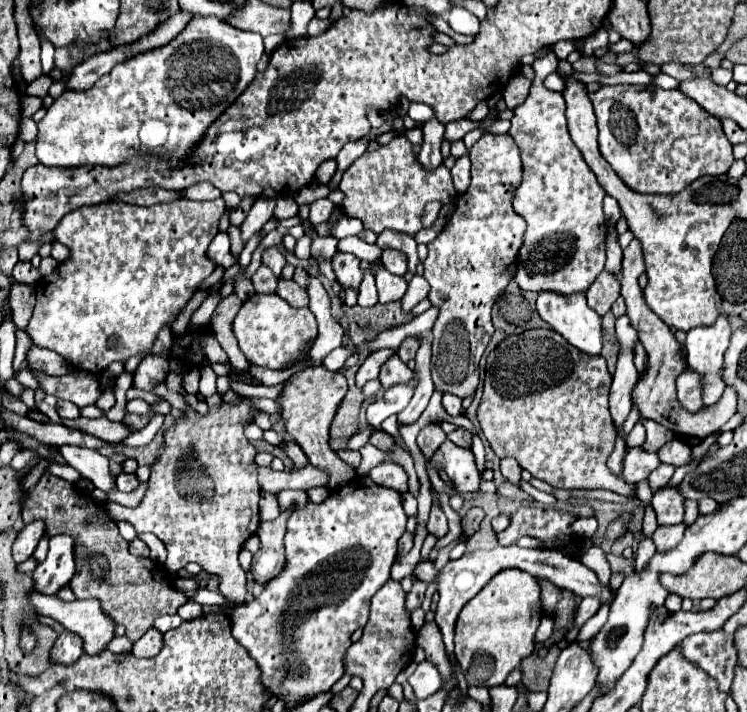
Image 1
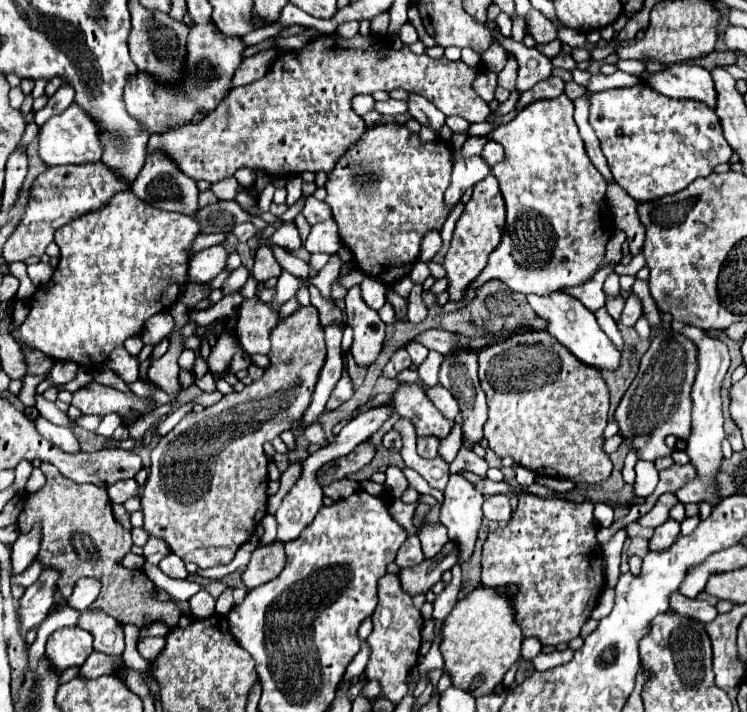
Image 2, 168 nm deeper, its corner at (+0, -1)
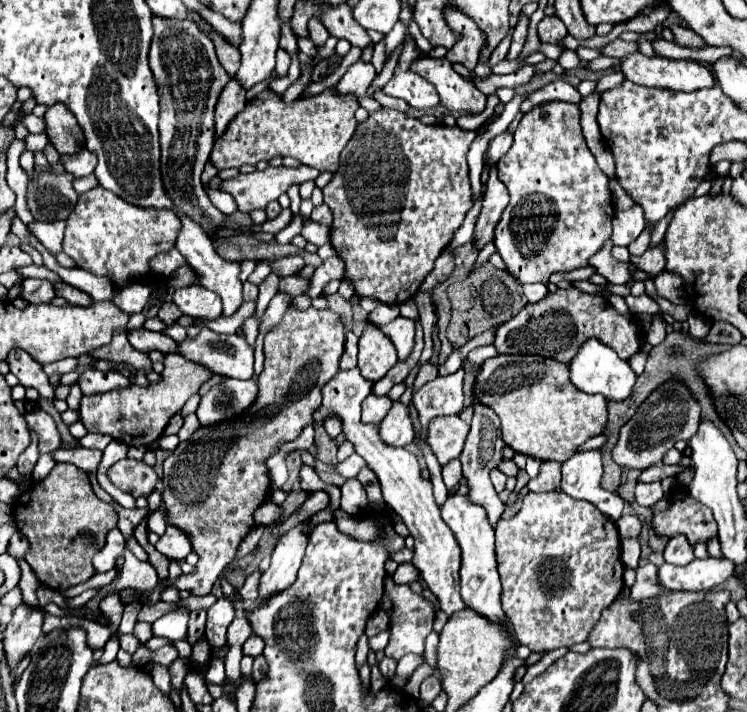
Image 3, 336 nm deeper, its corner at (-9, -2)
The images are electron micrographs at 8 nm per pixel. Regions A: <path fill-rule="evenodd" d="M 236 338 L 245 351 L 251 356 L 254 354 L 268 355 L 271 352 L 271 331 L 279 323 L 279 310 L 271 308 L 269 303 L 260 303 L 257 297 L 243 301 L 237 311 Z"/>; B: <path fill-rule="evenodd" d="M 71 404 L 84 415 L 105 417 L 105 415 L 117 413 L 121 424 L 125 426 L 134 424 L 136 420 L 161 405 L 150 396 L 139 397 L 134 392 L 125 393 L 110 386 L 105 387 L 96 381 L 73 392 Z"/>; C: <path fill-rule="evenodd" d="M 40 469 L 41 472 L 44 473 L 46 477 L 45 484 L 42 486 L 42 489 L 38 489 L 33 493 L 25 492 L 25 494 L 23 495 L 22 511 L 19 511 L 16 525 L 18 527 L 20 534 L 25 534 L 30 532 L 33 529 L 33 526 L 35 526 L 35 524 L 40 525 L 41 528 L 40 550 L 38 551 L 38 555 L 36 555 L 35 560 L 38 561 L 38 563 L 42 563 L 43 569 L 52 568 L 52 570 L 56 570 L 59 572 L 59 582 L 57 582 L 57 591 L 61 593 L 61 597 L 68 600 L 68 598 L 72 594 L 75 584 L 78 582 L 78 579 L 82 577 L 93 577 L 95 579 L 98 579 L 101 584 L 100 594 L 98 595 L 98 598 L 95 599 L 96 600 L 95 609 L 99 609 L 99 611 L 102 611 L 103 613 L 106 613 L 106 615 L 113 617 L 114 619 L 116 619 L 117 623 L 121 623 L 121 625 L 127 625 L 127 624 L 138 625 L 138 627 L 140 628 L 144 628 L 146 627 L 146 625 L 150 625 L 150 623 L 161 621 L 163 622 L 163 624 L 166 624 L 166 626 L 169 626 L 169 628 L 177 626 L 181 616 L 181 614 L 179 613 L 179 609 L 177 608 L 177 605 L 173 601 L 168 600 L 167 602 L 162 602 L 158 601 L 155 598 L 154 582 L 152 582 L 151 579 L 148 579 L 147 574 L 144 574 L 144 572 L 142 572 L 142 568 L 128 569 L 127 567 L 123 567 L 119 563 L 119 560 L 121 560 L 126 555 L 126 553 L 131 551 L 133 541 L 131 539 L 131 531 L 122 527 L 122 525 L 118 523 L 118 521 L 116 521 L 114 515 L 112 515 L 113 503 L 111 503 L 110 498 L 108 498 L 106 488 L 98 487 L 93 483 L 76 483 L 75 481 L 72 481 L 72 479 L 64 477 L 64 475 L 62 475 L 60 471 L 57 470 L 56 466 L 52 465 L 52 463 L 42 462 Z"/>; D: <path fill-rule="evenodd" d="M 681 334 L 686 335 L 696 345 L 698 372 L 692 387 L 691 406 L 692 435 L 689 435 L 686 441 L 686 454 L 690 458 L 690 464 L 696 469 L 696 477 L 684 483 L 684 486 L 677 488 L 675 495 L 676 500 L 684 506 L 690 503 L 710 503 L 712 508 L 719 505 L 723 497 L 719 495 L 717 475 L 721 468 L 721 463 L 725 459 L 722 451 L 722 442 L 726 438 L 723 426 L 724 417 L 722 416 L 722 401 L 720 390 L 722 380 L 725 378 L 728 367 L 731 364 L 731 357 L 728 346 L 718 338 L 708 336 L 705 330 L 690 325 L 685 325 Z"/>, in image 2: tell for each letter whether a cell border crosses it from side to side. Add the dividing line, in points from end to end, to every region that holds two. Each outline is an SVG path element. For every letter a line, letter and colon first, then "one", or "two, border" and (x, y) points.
A: one
B: one
C: one
D: one

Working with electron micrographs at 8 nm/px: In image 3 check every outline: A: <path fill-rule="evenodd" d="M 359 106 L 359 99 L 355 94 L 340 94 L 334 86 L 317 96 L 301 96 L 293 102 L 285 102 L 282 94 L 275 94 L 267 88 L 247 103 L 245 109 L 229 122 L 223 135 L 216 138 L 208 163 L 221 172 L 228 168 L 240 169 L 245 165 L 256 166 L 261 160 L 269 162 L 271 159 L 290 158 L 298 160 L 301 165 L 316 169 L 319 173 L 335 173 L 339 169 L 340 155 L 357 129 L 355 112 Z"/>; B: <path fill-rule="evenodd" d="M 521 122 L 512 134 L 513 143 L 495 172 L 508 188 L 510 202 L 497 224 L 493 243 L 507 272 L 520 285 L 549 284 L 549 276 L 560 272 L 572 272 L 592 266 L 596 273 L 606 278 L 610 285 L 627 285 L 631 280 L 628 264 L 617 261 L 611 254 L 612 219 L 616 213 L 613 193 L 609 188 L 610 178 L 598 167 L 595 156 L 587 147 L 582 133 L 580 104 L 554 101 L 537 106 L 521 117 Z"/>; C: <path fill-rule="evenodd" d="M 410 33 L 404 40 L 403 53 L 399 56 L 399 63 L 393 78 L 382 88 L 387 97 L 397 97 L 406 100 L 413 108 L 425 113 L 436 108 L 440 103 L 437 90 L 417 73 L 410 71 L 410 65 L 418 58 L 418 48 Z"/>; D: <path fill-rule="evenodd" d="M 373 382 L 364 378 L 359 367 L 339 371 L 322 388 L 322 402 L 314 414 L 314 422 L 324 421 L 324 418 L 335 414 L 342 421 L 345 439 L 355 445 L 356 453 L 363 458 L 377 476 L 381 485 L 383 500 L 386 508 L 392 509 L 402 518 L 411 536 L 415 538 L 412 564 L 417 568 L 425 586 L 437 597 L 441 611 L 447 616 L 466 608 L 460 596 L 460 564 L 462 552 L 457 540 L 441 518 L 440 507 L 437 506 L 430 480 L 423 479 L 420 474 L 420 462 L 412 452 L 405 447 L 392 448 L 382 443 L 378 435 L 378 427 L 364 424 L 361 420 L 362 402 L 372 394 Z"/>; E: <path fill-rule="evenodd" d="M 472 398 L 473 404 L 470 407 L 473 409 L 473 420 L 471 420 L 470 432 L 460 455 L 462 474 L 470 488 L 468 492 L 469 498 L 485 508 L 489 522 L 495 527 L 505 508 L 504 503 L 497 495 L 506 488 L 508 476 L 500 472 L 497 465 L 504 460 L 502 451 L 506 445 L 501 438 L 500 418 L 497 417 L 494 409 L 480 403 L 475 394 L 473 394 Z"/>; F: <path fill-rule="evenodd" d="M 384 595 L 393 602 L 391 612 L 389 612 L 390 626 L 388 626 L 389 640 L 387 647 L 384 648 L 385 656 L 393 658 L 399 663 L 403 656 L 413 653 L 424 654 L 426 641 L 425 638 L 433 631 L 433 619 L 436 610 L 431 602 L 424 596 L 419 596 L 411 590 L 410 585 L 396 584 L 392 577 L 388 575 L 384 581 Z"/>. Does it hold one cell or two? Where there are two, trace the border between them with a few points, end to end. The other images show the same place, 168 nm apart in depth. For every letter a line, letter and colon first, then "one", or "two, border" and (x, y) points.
A: one
B: two, border (610, 239), (591, 258), (590, 265)
C: one
D: one
E: two, border (496, 467), (489, 472), (489, 479), (497, 493)
F: one

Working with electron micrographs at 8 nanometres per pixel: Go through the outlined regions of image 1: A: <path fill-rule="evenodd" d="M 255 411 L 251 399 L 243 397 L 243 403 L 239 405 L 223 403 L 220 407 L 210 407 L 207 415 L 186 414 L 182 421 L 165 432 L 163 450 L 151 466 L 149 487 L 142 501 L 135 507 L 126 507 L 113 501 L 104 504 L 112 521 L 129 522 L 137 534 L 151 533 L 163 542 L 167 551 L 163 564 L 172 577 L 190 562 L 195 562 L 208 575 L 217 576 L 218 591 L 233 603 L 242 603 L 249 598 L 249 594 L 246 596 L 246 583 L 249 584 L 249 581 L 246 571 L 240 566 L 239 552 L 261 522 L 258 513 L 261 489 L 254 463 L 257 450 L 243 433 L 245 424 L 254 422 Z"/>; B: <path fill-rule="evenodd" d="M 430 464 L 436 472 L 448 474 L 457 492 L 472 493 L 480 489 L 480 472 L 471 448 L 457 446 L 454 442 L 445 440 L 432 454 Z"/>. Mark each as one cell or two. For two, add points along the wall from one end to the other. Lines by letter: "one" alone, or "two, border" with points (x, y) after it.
A: one
B: one

